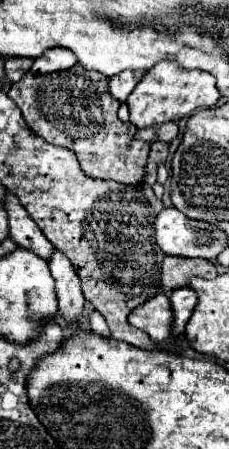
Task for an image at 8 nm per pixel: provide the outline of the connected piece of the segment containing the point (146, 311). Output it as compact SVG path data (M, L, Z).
M156 294L148 302L134 308L128 322L150 334L152 340L164 342L172 334L172 304L166 294Z

